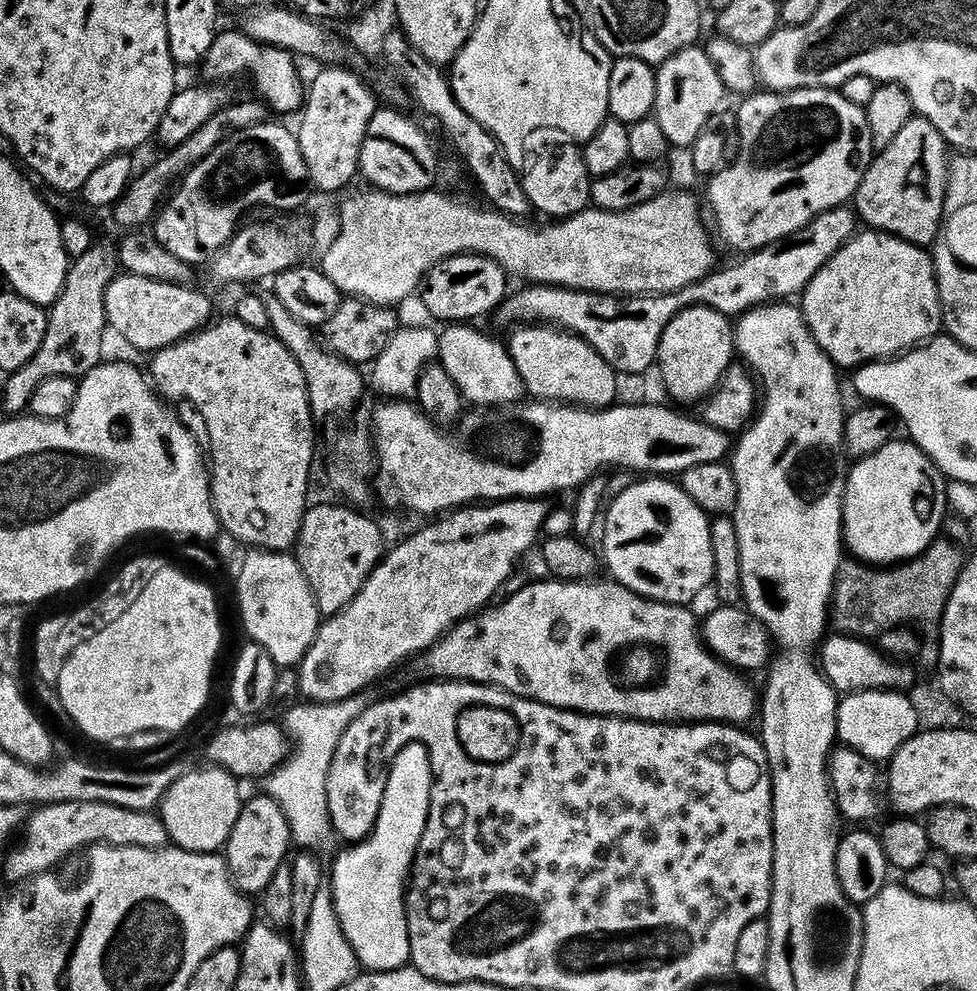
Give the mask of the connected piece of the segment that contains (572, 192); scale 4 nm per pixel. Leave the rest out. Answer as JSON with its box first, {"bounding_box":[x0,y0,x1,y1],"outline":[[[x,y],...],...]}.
{"bounding_box":[520,142,590,218],"outline":[[[564,142],[557,148],[548,148],[541,156],[536,156],[528,164],[528,169],[520,176],[520,185],[526,194],[529,205],[537,208],[544,218],[567,218],[575,212],[589,207],[588,189],[590,177],[581,145],[576,142]]]}

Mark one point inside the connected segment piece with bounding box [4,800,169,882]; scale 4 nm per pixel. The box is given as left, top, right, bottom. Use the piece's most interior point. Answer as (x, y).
(55, 830)

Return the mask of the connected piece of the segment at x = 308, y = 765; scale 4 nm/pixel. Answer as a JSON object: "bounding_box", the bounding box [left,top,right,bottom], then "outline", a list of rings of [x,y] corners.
{"bounding_box":[263,694,370,849],"outline":[[[357,694],[334,702],[296,702],[283,709],[282,724],[294,747],[273,772],[263,777],[263,791],[282,806],[293,841],[305,849],[315,849],[315,844],[322,843],[332,832],[326,802],[326,774],[330,770],[330,758],[334,758],[334,749],[338,747],[338,738],[342,738],[342,730],[346,730],[370,702],[365,696]]]}

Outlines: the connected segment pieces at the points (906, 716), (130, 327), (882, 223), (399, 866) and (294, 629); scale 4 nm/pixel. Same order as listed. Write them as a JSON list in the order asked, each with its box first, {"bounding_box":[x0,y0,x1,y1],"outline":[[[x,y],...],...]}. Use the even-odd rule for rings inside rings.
[{"bounding_box":[836,688,918,762],"outline":[[[871,688],[865,692],[850,692],[839,697],[836,705],[836,735],[846,748],[858,750],[867,760],[887,762],[918,730],[913,697],[900,690]]]},{"bounding_box":[104,271,213,354],"outline":[[[125,271],[112,277],[108,283],[108,289],[104,292],[104,314],[106,324],[112,328],[132,348],[141,348],[145,354],[157,352],[165,348],[167,344],[173,344],[188,336],[191,332],[197,332],[213,319],[212,304],[204,292],[199,292],[196,286],[185,286],[176,283],[164,283],[160,280],[152,280],[150,277],[135,276],[134,273]]]},{"bounding_box":[854,115,948,245],"outline":[[[913,115],[864,169],[864,177],[854,193],[859,219],[863,223],[865,220],[869,229],[899,236],[911,244],[931,245],[944,214],[944,189],[948,186],[944,148],[946,141],[938,129],[923,116]]]},{"bounding_box":[330,740,432,972],"outline":[[[411,740],[406,746],[402,746],[402,750],[398,750],[398,754],[388,765],[388,781],[384,783],[376,825],[364,839],[349,843],[345,847],[348,849],[338,853],[332,864],[330,891],[336,907],[336,917],[361,969],[385,972],[405,967],[409,963],[410,938],[404,913],[404,894],[412,870],[412,860],[416,856],[416,848],[420,845],[422,830],[426,826],[431,789],[432,763],[428,757],[428,748],[417,740]]]},{"bounding_box":[236,550,322,668],"outline":[[[248,550],[238,564],[236,576],[236,604],[240,607],[240,620],[244,623],[244,632],[251,643],[262,646],[266,654],[283,668],[291,668],[299,665],[300,659],[310,650],[310,646],[316,637],[316,631],[320,629],[322,617],[318,606],[314,602],[314,594],[306,582],[306,574],[298,566],[295,555],[287,551],[270,552],[267,550]]]}]

